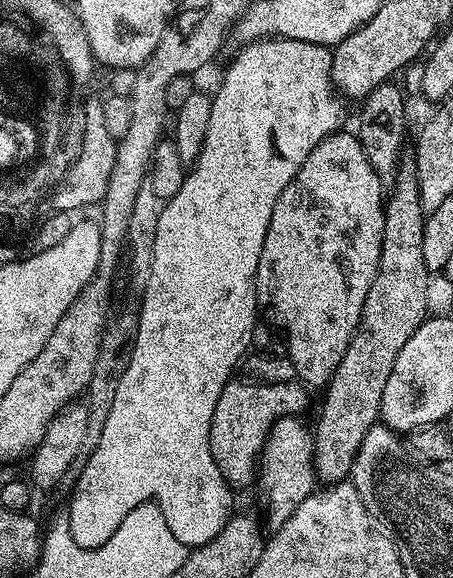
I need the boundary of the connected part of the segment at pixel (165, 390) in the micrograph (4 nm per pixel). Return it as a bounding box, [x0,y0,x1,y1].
[67,38,341,548]

